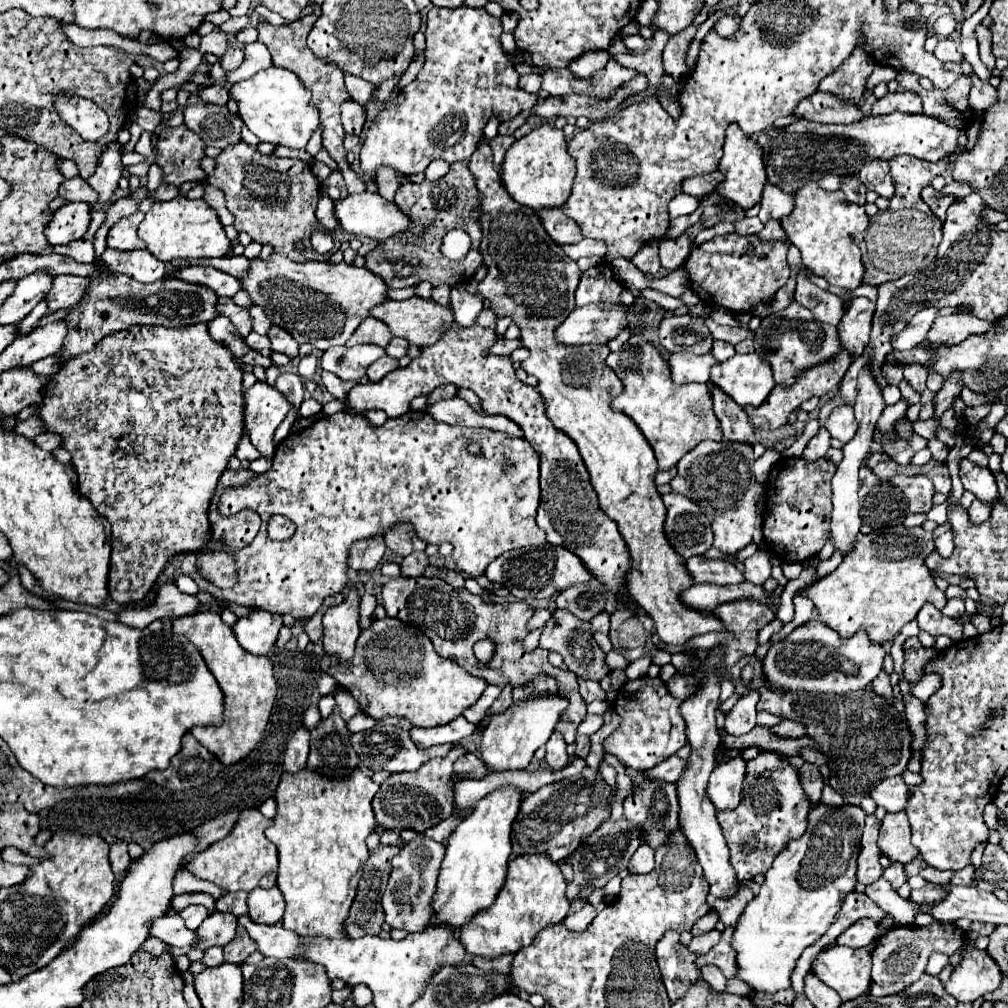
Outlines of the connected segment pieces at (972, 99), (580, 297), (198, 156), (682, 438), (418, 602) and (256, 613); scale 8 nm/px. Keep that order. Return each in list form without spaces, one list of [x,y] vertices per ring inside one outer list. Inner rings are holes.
[[[976,78],[972,82],[974,82],[974,88],[968,94],[970,108],[976,110],[976,112],[984,112],[988,106],[992,106],[996,102],[998,92],[996,92],[994,86],[990,86],[988,82],[982,82],[980,78]]]
[[[596,264],[582,272],[580,284],[576,288],[576,304],[592,304],[592,302],[604,302],[604,304],[618,304],[620,292],[624,286],[618,282],[614,270],[610,264]]]
[[[184,124],[178,128],[166,128],[160,132],[158,148],[156,148],[156,164],[162,170],[162,184],[172,184],[172,186],[182,186],[184,182],[192,180],[202,180],[206,178],[204,170],[200,168],[200,160],[204,158],[204,144],[202,138]]]
[[[632,332],[622,350],[610,352],[606,364],[622,380],[622,394],[612,398],[612,408],[630,416],[640,428],[656,454],[660,470],[676,466],[678,460],[702,440],[722,440],[722,428],[712,410],[712,394],[708,384],[674,384],[670,380],[668,360],[644,332]]]
[[[394,578],[382,588],[382,602],[388,616],[394,616],[402,622],[414,624],[420,628],[434,644],[436,652],[442,658],[450,658],[456,664],[460,664],[468,674],[484,678],[488,684],[496,684],[504,688],[506,684],[518,688],[530,684],[538,674],[552,676],[558,682],[560,694],[570,702],[566,712],[560,716],[556,724],[556,732],[564,736],[568,744],[576,740],[576,728],[586,718],[586,702],[582,700],[578,692],[578,682],[572,672],[562,672],[560,668],[554,668],[548,662],[548,650],[534,650],[532,654],[526,654],[522,648],[522,640],[528,634],[526,622],[532,618],[534,608],[526,602],[510,602],[510,604],[486,604],[478,596],[470,594],[466,588],[452,588],[440,578]],[[482,638],[492,638],[498,642],[496,654],[490,660],[490,664],[480,664],[474,658],[472,646],[474,642]]]
[[[260,608],[250,610],[248,616],[238,618],[236,624],[232,626],[240,646],[250,654],[258,656],[264,656],[274,648],[280,628],[282,628],[282,616],[262,612]]]

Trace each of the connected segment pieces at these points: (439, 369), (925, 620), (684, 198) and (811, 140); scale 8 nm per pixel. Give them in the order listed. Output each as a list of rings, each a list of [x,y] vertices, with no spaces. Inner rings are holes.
[[[484,308],[470,328],[462,328],[458,322],[450,324],[450,328],[442,334],[442,340],[432,346],[424,346],[422,354],[414,358],[406,368],[390,372],[376,384],[352,388],[348,392],[350,404],[358,412],[384,410],[388,418],[398,418],[408,412],[410,402],[416,396],[428,394],[430,390],[434,390],[434,386],[454,384],[458,388],[470,388],[482,400],[484,414],[500,414],[516,422],[522,428],[524,438],[538,452],[542,498],[536,520],[538,526],[548,534],[548,542],[564,546],[570,552],[578,554],[582,564],[586,564],[586,570],[622,602],[622,588],[626,586],[626,574],[630,572],[630,552],[626,548],[626,542],[622,540],[616,522],[600,510],[578,446],[574,444],[574,440],[570,440],[570,436],[558,432],[558,428],[550,424],[540,392],[516,378],[510,356],[482,356],[484,350],[490,350],[494,346],[496,320],[498,318],[494,316],[494,312],[490,308]]]
[[[924,604],[916,616],[916,622],[920,626],[920,630],[926,630],[932,636],[940,636],[946,634],[952,642],[962,640],[962,624],[958,624],[956,620],[944,616],[942,612],[938,612],[932,604]]]
[[[680,192],[678,196],[674,196],[674,200],[670,200],[670,206],[668,206],[668,212],[670,212],[670,218],[678,218],[678,216],[686,216],[686,214],[692,214],[696,208],[698,208],[698,202],[694,196],[690,194],[684,194]]]
[[[894,112],[888,116],[862,118],[852,124],[820,124],[810,120],[796,120],[786,128],[766,128],[758,134],[756,142],[764,150],[764,164],[768,182],[794,194],[802,184],[820,180],[826,174],[858,174],[866,162],[874,158],[892,160],[910,154],[920,160],[938,162],[954,152],[962,152],[966,144],[966,130],[952,128],[926,114]]]

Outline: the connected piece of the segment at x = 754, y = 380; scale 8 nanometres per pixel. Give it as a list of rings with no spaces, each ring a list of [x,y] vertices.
[[[756,352],[734,354],[710,370],[710,384],[718,386],[738,406],[760,406],[776,386],[770,364]]]

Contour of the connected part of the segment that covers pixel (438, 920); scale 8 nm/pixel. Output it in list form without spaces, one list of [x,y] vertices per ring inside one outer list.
[[[512,786],[500,788],[498,792],[484,796],[476,804],[474,812],[468,818],[464,818],[452,832],[446,844],[446,856],[440,868],[436,894],[432,900],[434,920],[430,920],[430,926],[444,924],[460,930],[472,920],[474,914],[494,904],[496,894],[504,884],[506,866],[512,850],[510,830],[522,798],[524,796]]]

